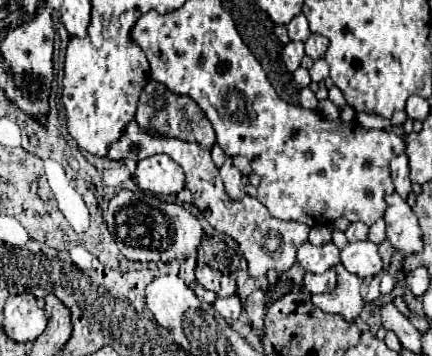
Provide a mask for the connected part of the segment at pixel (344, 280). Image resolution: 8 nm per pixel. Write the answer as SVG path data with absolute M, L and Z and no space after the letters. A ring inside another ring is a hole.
M337 265L337 289L323 295L313 295L311 301L325 313L337 313L345 321L355 321L363 311L363 297L361 297L361 279L353 273L347 273L343 265Z

